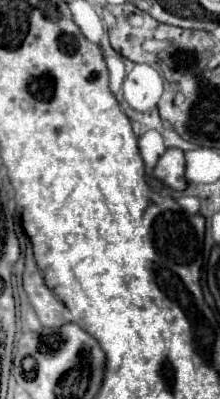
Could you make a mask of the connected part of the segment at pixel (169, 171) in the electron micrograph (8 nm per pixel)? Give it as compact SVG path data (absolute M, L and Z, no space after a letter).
M167 149L159 163L155 165L153 175L163 181L171 189L183 191L187 187L185 181L185 153L181 149Z

